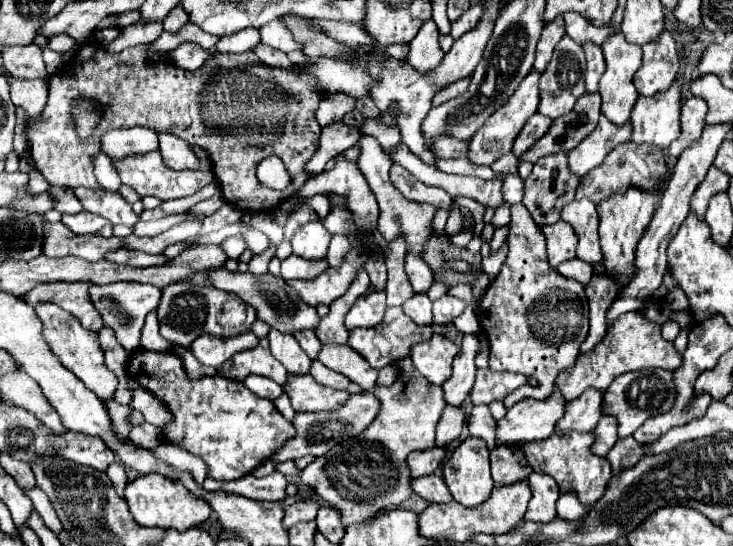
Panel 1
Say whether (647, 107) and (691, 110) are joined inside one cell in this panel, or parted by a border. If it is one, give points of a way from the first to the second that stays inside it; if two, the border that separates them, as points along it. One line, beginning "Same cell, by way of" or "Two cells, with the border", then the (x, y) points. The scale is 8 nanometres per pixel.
Two cells, with the border (667, 149), (670, 147), (670, 144), (674, 140), (676, 140), (676, 138), (678, 138), (678, 136), (680, 135), (680, 118), (683, 101)

